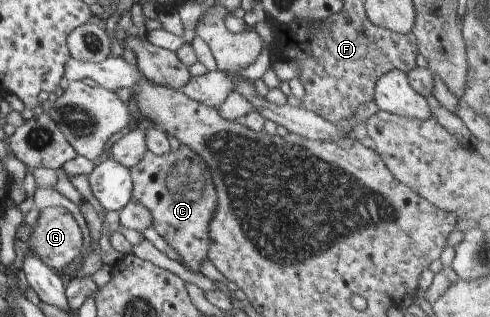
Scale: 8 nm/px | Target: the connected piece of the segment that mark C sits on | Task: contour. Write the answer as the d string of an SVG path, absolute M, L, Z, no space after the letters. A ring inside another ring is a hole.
M180 145L176 151L170 150L166 155L161 156L147 151L142 159L129 170L133 183L130 200L148 208L151 213L151 227L154 231L180 255L187 270L198 271L200 261L207 257L209 221L215 211L217 201L215 187L207 165L194 152Z

